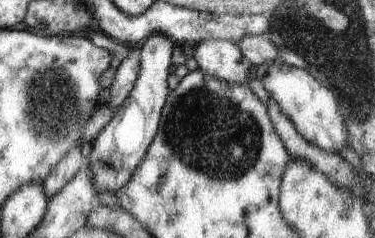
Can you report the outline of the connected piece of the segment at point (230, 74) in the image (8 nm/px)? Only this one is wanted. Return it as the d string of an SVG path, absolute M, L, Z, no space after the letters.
M210 38L193 47L198 69L210 77L228 82L244 84L251 63L241 54L239 47L228 40Z

